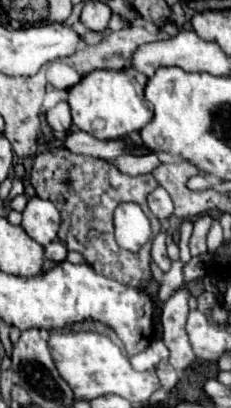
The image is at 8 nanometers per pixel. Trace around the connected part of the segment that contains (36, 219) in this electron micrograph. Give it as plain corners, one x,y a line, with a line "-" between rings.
30,198
26,210
22,212
22,228
28,232
32,240
46,246
58,238
60,228
60,212
50,200
42,198

